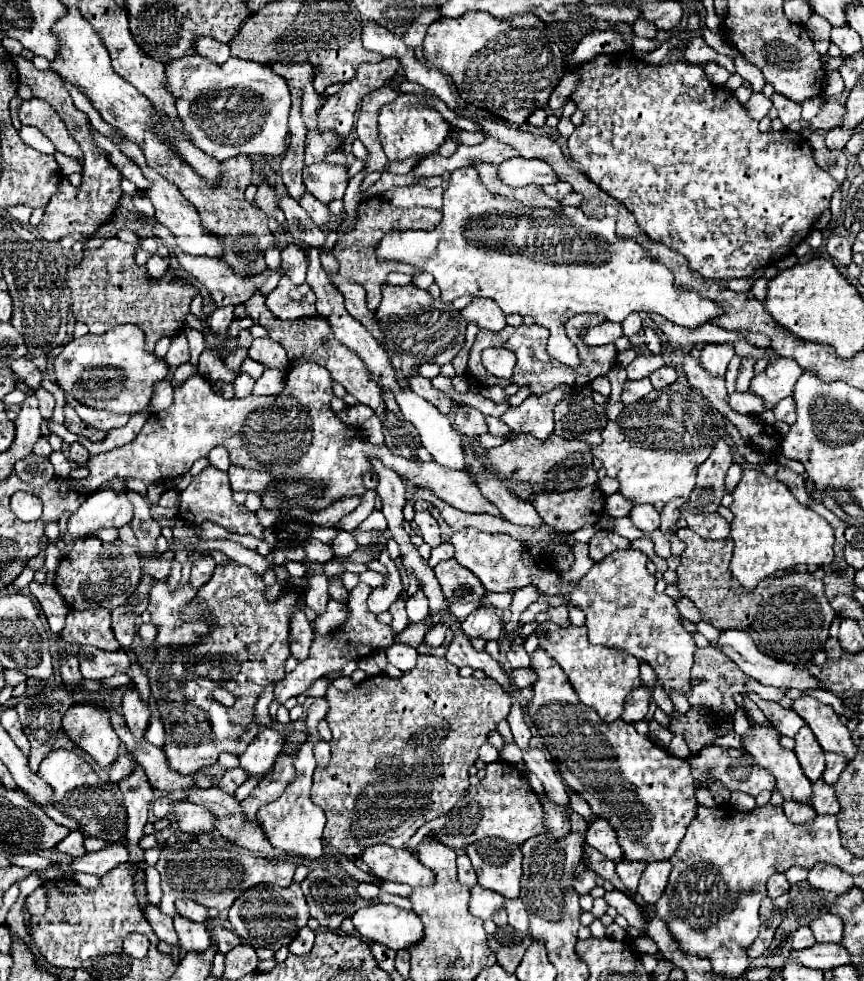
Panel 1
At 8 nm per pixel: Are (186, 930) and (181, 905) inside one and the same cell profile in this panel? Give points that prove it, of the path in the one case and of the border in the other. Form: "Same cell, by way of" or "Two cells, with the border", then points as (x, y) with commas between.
Two cells, with the border (174, 913), (178, 913), (179, 915), (182, 915), (184, 918), (188, 918), (188, 920), (191, 920), (192, 922), (204, 923)

